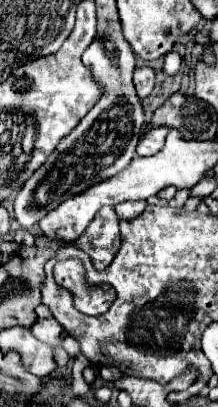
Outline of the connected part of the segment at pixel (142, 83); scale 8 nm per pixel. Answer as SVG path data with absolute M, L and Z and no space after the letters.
M148 66L134 70L134 86L136 86L136 92L140 98L146 98L152 92L154 80L156 80L156 72Z

